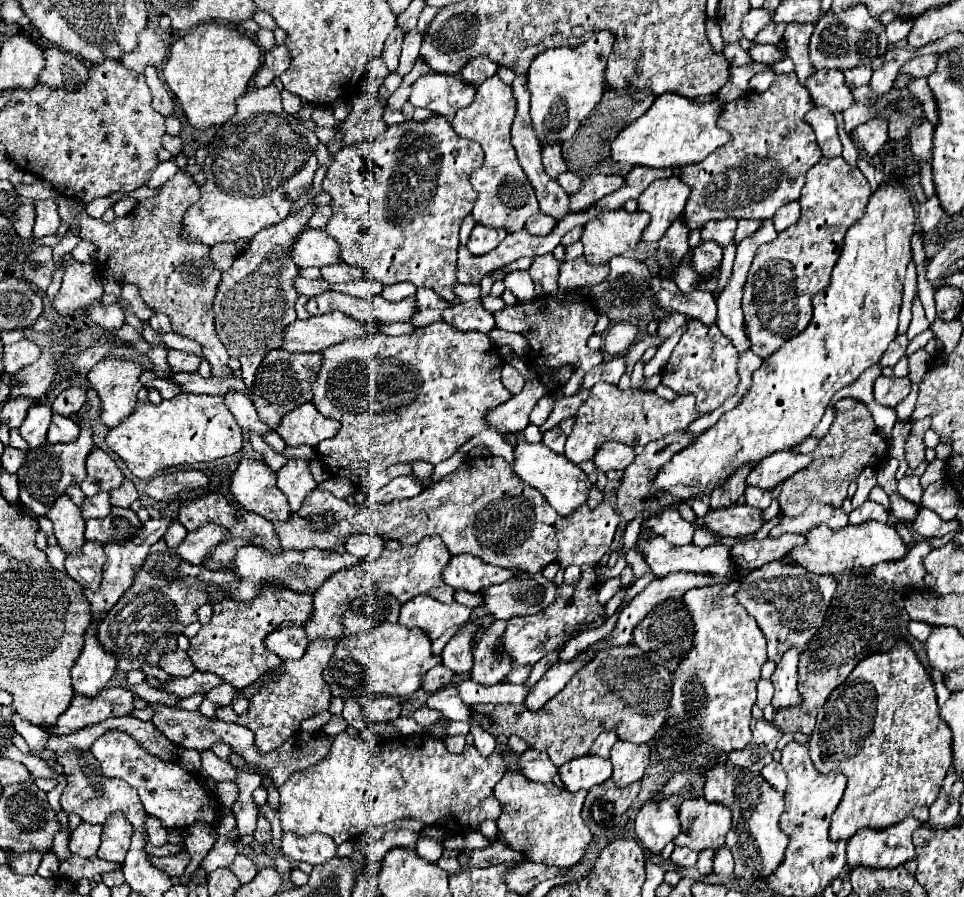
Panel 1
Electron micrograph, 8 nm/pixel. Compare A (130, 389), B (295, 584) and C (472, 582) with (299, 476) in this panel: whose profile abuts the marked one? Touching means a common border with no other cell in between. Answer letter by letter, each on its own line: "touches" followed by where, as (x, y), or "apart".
A: apart
B: apart
C: apart

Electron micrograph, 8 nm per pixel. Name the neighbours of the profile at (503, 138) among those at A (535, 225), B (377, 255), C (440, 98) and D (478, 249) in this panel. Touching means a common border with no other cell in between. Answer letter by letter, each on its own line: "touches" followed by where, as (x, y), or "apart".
A: touches (529, 217)
B: touches (477, 167)
C: touches (467, 105)
D: touches (493, 227)

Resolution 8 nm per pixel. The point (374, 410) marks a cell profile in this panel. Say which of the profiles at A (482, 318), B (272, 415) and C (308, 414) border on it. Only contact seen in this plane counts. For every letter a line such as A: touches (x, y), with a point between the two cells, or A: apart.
A: touches (462, 330)
B: touches (315, 378)
C: touches (329, 418)

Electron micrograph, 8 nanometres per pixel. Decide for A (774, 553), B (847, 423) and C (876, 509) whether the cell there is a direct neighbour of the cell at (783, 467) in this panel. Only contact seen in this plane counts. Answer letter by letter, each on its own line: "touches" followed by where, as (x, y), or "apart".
A: apart
B: touches (800, 470)
C: apart

